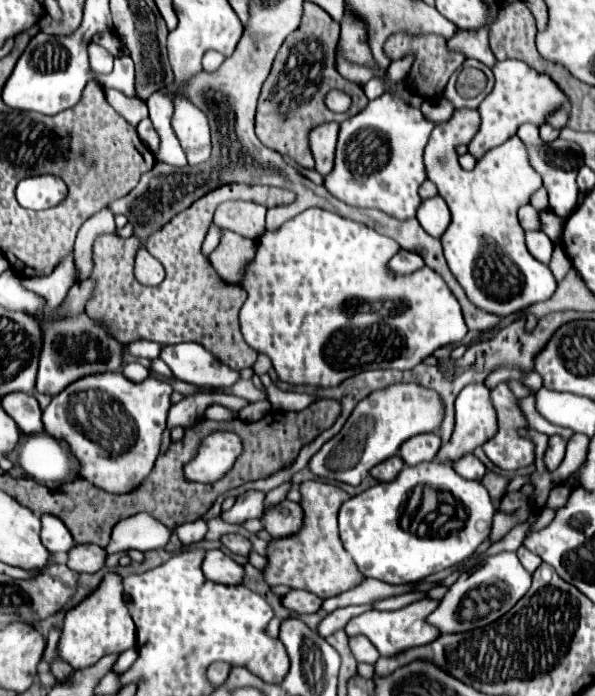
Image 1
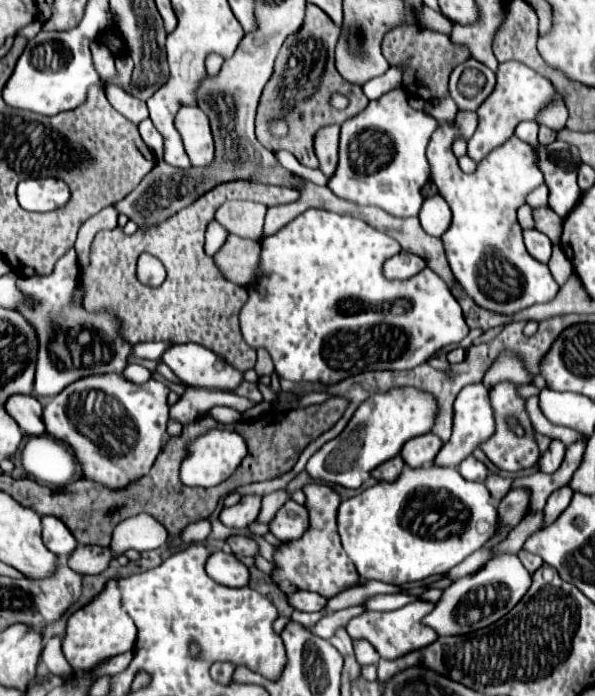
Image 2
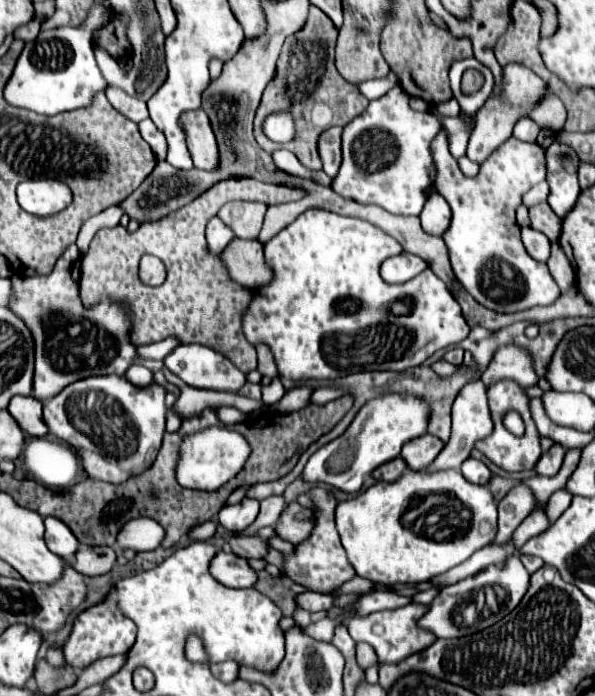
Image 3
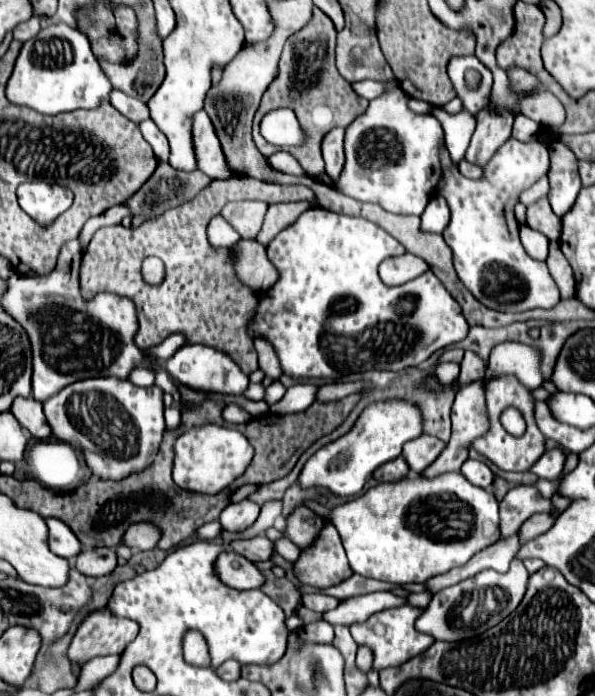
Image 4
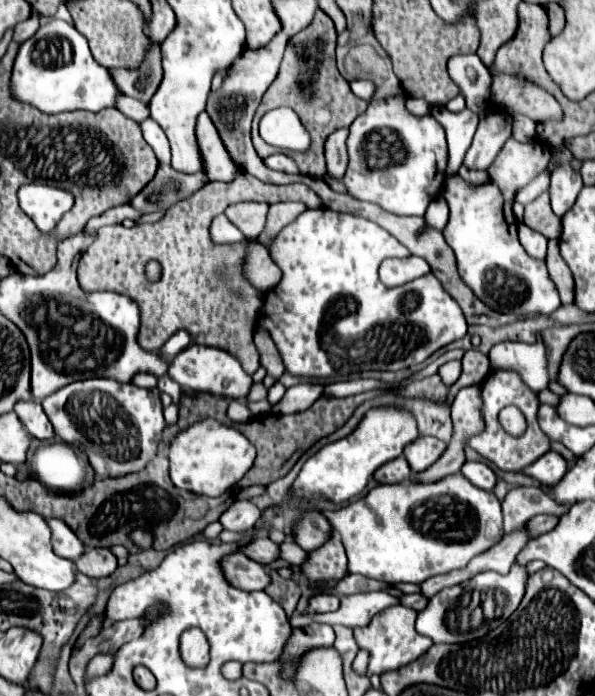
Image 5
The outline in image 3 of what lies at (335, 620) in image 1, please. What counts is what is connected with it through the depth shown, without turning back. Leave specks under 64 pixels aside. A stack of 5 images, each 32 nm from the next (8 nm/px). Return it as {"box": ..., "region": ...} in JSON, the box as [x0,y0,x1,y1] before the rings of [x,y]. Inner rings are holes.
{"box":[306,618,340,642],"region":[[[322,618],[320,622],[316,622],[316,624],[310,624],[308,628],[306,628],[306,634],[310,634],[312,638],[316,638],[316,640],[324,640],[324,642],[330,642],[332,640],[332,634],[334,634],[334,628],[338,626],[340,622],[332,622],[332,618]]]}

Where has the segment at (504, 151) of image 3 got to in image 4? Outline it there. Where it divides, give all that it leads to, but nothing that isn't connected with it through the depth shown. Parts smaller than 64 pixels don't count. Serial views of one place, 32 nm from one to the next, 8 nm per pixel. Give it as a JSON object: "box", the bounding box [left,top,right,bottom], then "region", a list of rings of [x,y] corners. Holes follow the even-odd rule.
{"box":[438,138,560,312],"region":[[[510,138],[482,168],[480,180],[464,178],[450,160],[444,144],[440,146],[440,164],[444,170],[438,194],[446,198],[452,210],[450,224],[442,236],[452,250],[454,270],[460,282],[478,302],[498,312],[526,312],[556,306],[560,300],[556,282],[552,282],[546,262],[538,262],[526,254],[514,218],[514,206],[520,202],[520,194],[548,174],[548,148],[538,140],[520,142]]]}

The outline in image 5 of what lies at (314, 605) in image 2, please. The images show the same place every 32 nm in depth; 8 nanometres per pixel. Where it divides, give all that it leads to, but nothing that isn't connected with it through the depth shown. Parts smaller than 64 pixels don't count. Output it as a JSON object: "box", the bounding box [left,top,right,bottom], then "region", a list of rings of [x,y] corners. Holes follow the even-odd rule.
{"box":[308,594,340,612],"region":[[[314,594],[308,600],[308,608],[314,612],[332,612],[340,606],[340,600],[336,596],[328,596],[328,594]]]}

